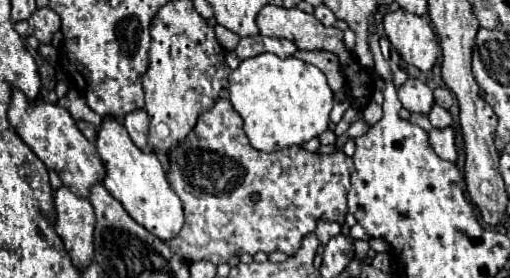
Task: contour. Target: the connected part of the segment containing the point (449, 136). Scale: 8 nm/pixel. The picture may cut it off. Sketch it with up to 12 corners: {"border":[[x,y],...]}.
{"border":[[431,129],[433,151],[447,161],[457,159],[455,129]]}

